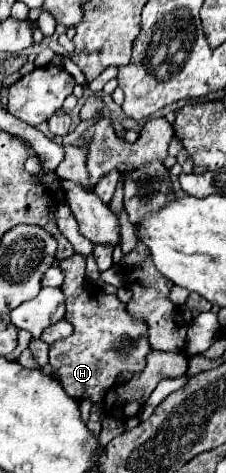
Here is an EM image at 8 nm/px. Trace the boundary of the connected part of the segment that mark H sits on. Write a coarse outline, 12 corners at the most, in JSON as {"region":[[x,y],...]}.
{"region":[[85,257],[61,263],[65,319],[51,345],[67,395],[99,401],[145,369],[147,325],[87,285]]}

